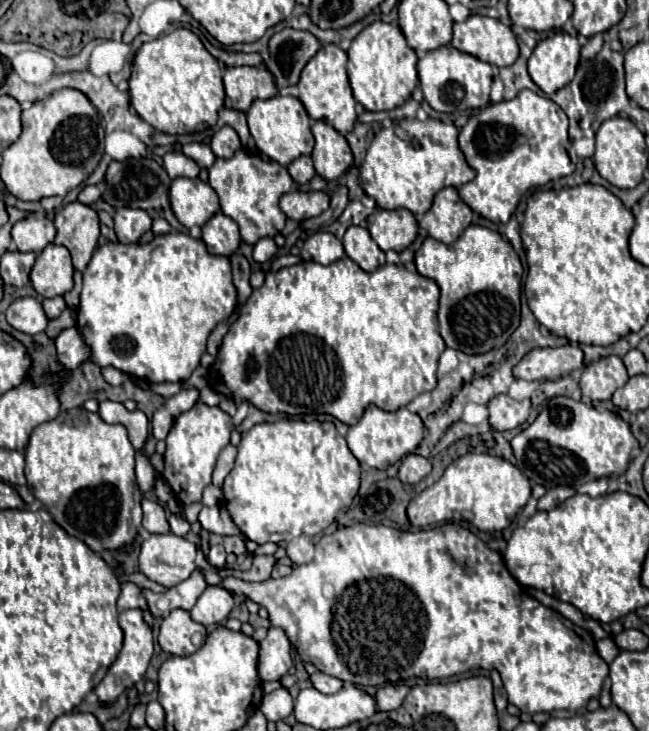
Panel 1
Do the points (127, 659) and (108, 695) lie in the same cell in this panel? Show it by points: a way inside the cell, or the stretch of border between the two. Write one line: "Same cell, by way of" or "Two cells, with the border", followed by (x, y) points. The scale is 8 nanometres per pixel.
Same cell, by way of (119, 679)

